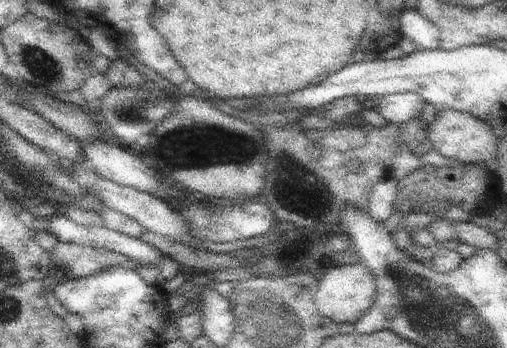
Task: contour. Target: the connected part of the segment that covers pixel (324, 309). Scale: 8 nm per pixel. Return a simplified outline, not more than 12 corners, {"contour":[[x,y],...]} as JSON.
{"contour":[[365,263],[327,269],[312,293],[331,320],[356,323],[375,304]]}

